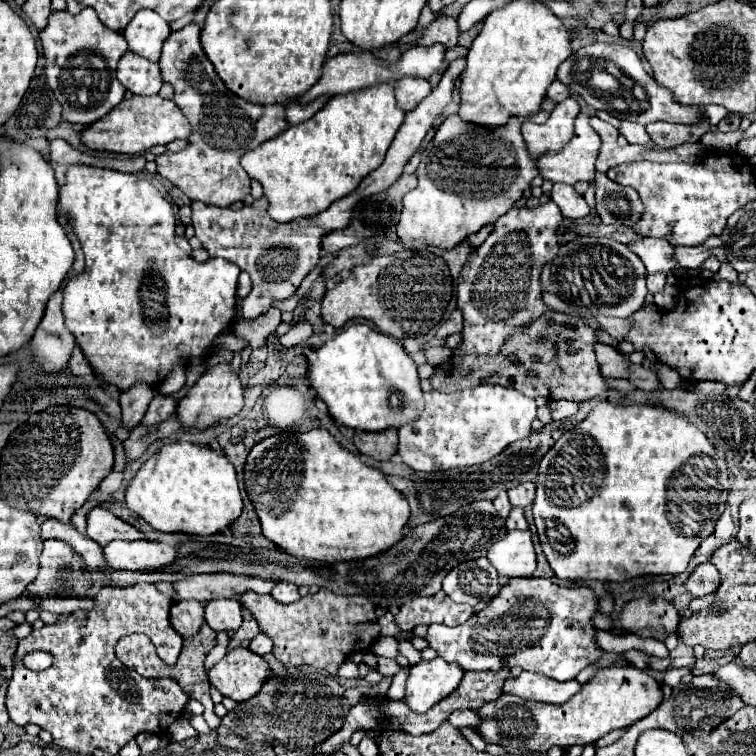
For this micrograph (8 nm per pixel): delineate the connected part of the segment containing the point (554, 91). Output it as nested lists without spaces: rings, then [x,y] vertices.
[[[553,80],[553,82],[551,82],[551,86],[547,88],[547,98],[551,98],[555,104],[563,102],[567,96],[571,96],[569,88],[567,88],[567,86],[563,86],[559,80]]]

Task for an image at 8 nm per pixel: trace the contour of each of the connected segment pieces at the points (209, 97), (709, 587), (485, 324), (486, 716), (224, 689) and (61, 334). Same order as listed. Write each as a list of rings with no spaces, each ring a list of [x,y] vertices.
[[[191,22],[173,32],[163,44],[161,76],[175,88],[175,102],[191,120],[191,136],[187,150],[165,152],[155,158],[157,172],[177,186],[191,200],[201,200],[213,206],[231,206],[237,200],[247,200],[251,194],[249,174],[241,168],[239,158],[243,152],[257,148],[269,138],[275,138],[287,128],[283,104],[253,104],[233,94],[217,76],[213,64],[201,48],[201,26]]]
[[[709,562],[699,564],[691,576],[687,578],[687,582],[683,584],[687,592],[693,594],[693,598],[701,598],[705,594],[715,592],[715,588],[719,588],[719,572],[715,566],[711,566]]]
[[[553,200],[537,208],[511,208],[497,220],[489,238],[473,250],[457,286],[457,306],[465,318],[461,330],[463,342],[459,344],[459,352],[455,352],[457,356],[467,352],[493,356],[503,346],[503,340],[513,334],[513,328],[525,326],[547,312],[541,300],[539,268],[543,262],[555,258],[561,220],[563,214]]]
[[[611,666],[611,668],[599,668],[595,676],[581,686],[581,692],[577,692],[569,702],[565,704],[541,704],[541,702],[525,702],[515,696],[501,696],[499,700],[491,700],[483,704],[479,714],[479,726],[477,732],[487,744],[501,744],[511,746],[519,750],[529,752],[547,752],[551,746],[561,746],[563,750],[575,746],[575,744],[593,744],[599,738],[603,738],[607,732],[631,726],[633,722],[641,720],[649,712],[653,712],[661,704],[661,688],[659,684],[645,672],[635,666]]]
[[[233,648],[217,662],[209,672],[211,684],[227,698],[235,702],[255,696],[269,676],[269,664],[249,648]]]
[[[57,290],[49,298],[45,316],[31,340],[35,360],[45,368],[45,372],[55,372],[59,368],[65,368],[71,356],[71,350],[75,346],[73,334],[65,328],[61,300],[63,300],[61,290]]]

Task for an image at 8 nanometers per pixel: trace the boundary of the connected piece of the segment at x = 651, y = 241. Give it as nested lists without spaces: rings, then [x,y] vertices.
[[[647,236],[643,240],[639,238],[635,242],[629,242],[629,248],[643,260],[647,272],[669,272],[669,270],[677,268],[675,260],[671,256],[673,246],[667,244],[667,240]]]

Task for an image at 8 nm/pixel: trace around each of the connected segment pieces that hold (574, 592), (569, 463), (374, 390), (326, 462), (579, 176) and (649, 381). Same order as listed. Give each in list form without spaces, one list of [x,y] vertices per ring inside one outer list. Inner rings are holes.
[[[515,578],[487,608],[465,624],[453,628],[431,624],[425,640],[441,658],[457,662],[463,670],[497,672],[499,668],[521,666],[523,670],[541,672],[565,682],[601,656],[591,624],[595,612],[597,596],[585,586],[565,588],[553,584],[549,578]]]
[[[599,402],[585,420],[569,428],[555,444],[553,448],[543,456],[539,464],[539,474],[537,474],[537,494],[533,502],[533,518],[539,534],[539,542],[543,546],[543,554],[547,556],[547,562],[551,564],[553,572],[557,578],[567,578],[567,580],[615,580],[623,582],[627,578],[643,576],[643,574],[681,574],[685,572],[691,556],[695,554],[697,546],[701,544],[699,536],[683,536],[675,524],[671,524],[671,516],[667,516],[667,484],[671,484],[671,476],[691,460],[691,456],[715,456],[715,446],[707,440],[707,436],[695,428],[689,420],[671,414],[665,408],[655,408],[655,406],[615,406],[609,402]]]
[[[353,322],[335,338],[315,350],[317,358],[309,362],[307,378],[327,404],[329,414],[343,426],[367,432],[401,428],[421,412],[421,386],[415,362],[403,346],[387,334],[373,330],[369,324]]]
[[[313,428],[309,432],[281,432],[269,438],[263,438],[261,442],[257,442],[247,456],[245,462],[245,490],[249,500],[255,506],[255,512],[261,520],[261,528],[263,528],[263,536],[267,540],[271,540],[275,546],[279,546],[281,550],[285,550],[287,554],[299,556],[299,558],[309,558],[309,560],[325,560],[325,562],[339,562],[339,560],[357,560],[357,558],[367,558],[367,556],[375,556],[383,550],[387,550],[391,544],[395,544],[395,540],[399,540],[399,536],[403,534],[403,528],[409,520],[409,504],[403,498],[401,492],[397,492],[385,478],[383,472],[363,464],[353,452],[349,452],[347,448],[343,448],[325,428]]]
[[[581,114],[575,120],[573,138],[561,150],[545,152],[543,158],[537,160],[541,178],[565,184],[575,184],[579,180],[593,182],[601,138],[589,124],[589,118],[591,116]]]
[[[629,364],[629,366],[631,368],[629,368],[629,378],[627,380],[635,388],[641,388],[641,390],[655,390],[655,388],[659,388],[659,380],[657,380],[655,372],[645,370],[645,368],[637,366],[637,364]]]

